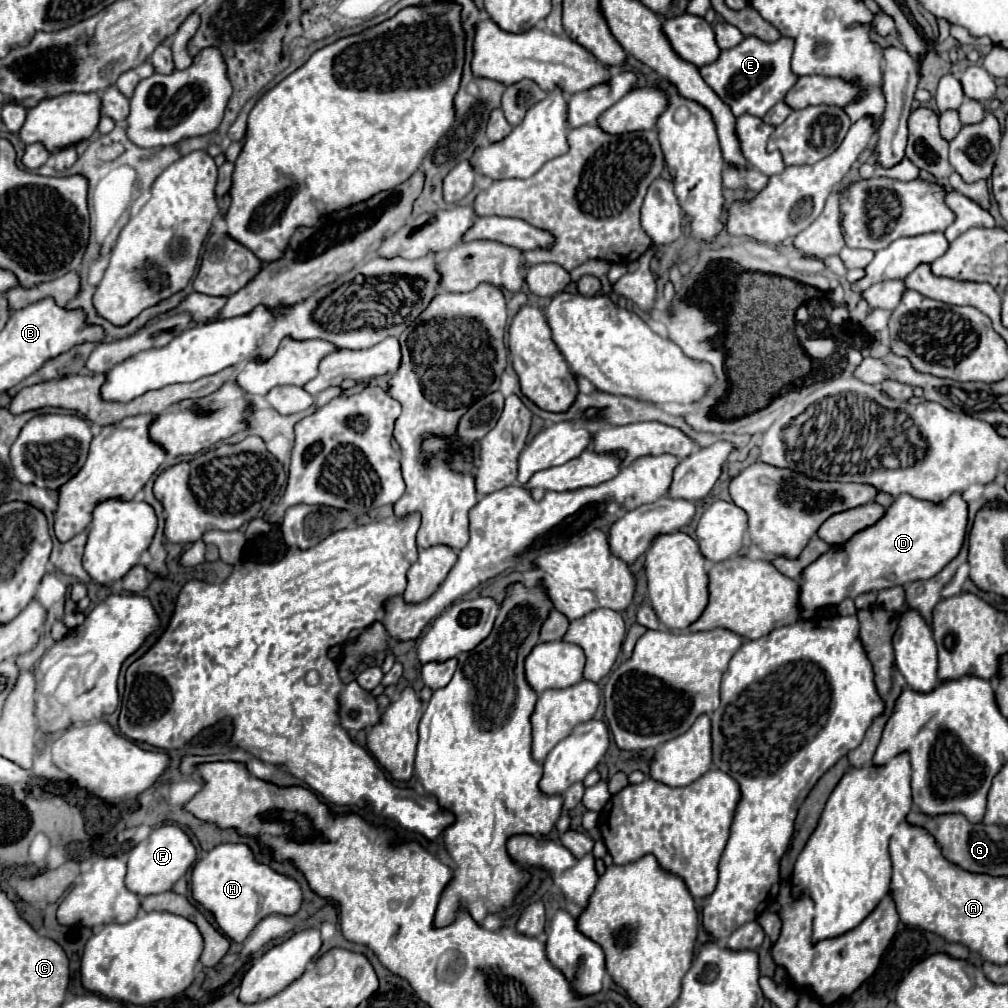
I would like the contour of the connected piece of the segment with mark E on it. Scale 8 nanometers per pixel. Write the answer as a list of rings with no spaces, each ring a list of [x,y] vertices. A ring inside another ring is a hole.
[[[754,36],[744,38],[738,46],[722,50],[722,58],[714,66],[702,66],[702,78],[714,88],[714,92],[732,108],[734,116],[752,114],[762,118],[786,92],[796,84],[798,76],[790,70],[794,40],[780,36],[776,42],[762,42]]]

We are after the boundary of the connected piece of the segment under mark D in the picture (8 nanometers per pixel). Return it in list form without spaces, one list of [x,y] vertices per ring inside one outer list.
[[[910,494],[898,496],[882,520],[870,526],[870,530],[862,530],[862,534],[850,538],[850,542],[842,544],[838,554],[822,554],[818,562],[812,562],[804,570],[800,590],[802,618],[814,616],[818,608],[840,604],[844,598],[856,598],[864,592],[936,576],[952,558],[958,556],[966,538],[966,526],[968,504],[962,494],[952,494],[940,504],[918,500]]]

